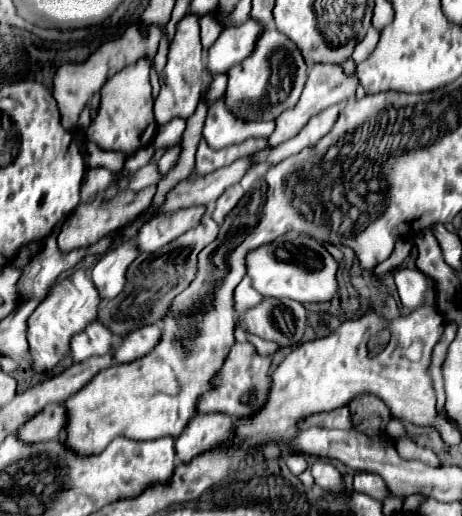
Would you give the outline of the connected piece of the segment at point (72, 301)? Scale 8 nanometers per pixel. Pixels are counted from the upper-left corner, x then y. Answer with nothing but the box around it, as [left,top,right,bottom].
[28,271,100,371]

